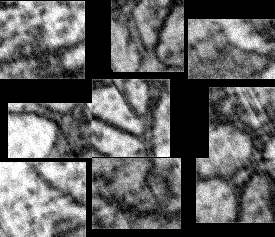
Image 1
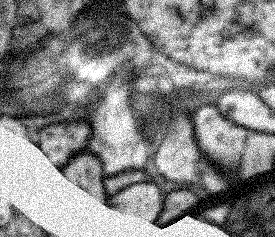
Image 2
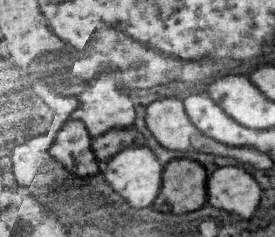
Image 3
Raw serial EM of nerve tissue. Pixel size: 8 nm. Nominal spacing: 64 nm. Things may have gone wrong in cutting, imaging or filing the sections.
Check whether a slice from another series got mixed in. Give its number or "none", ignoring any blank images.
none

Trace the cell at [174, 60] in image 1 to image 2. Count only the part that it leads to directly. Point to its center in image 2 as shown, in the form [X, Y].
[84, 182]

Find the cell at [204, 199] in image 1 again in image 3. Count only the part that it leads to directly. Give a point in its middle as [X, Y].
[135, 173]

